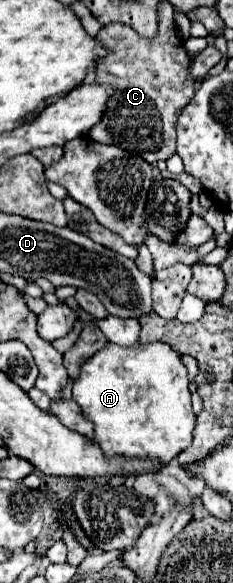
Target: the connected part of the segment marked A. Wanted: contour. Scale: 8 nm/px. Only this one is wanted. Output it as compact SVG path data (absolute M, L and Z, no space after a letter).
M105 343L91 359L81 365L81 373L73 385L73 401L81 407L83 415L95 423L95 443L101 445L105 455L129 455L151 457L161 463L169 463L191 443L191 431L195 427L195 413L191 411L191 393L187 389L189 373L181 361L181 355L167 343L135 343L121 347Z

